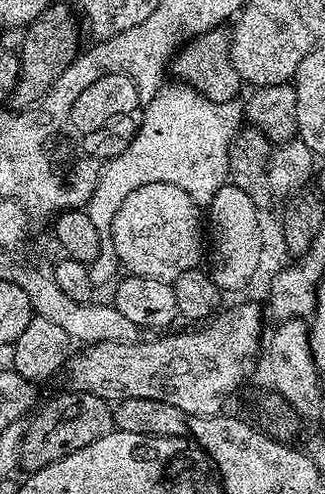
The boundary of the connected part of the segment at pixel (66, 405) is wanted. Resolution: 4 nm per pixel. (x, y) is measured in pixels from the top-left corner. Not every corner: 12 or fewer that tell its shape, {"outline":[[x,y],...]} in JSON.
{"outline":[[82,391],[30,418],[24,470],[49,467],[112,432],[113,409]]}

